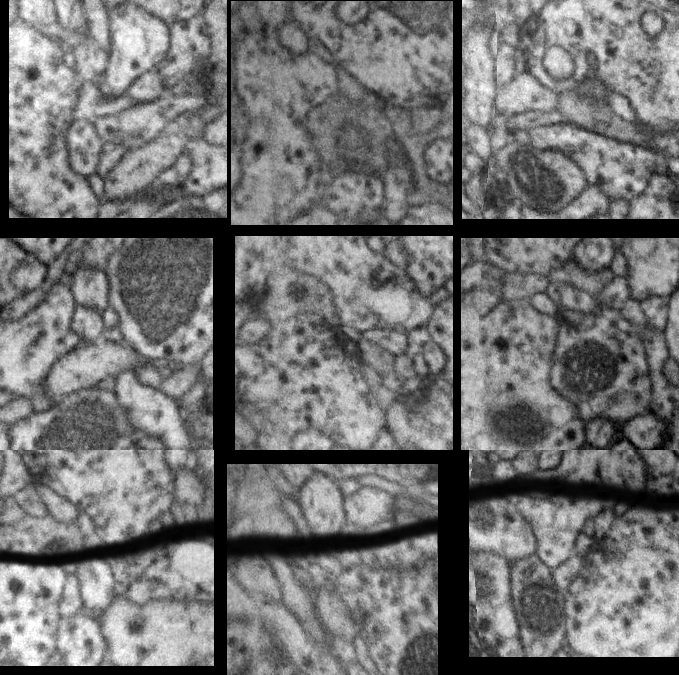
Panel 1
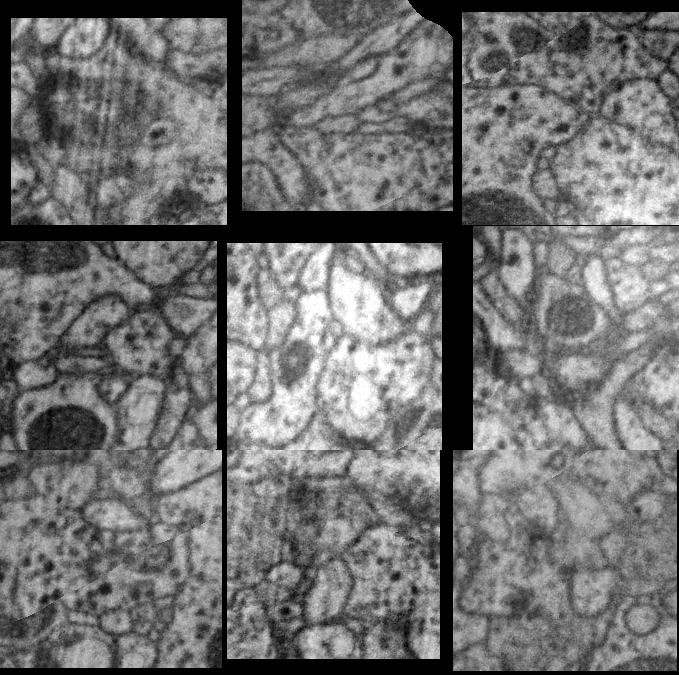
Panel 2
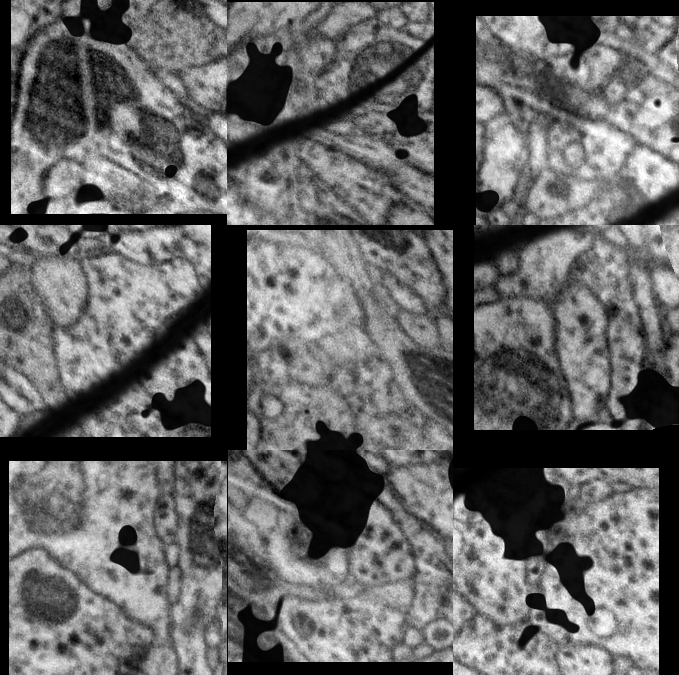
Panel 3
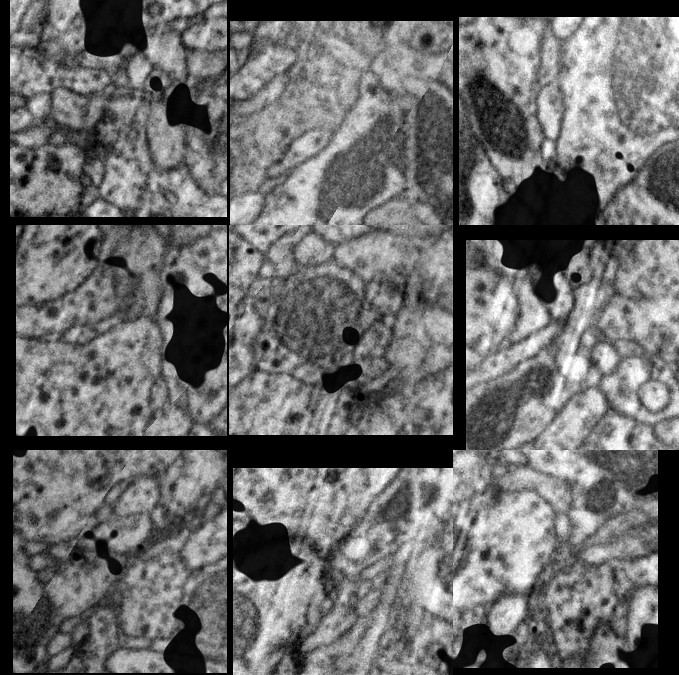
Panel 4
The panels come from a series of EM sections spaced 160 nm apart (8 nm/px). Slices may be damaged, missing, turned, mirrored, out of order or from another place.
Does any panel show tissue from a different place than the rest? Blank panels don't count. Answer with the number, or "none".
none

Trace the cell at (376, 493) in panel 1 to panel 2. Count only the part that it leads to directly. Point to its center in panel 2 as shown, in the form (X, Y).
(203, 510)

